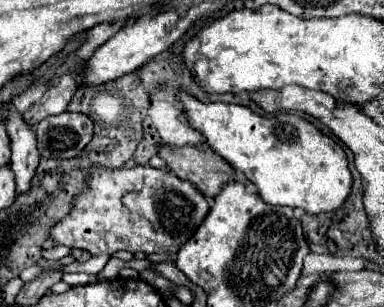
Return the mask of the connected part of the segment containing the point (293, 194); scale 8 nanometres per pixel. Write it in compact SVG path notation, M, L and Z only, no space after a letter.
M176 91L178 101L184 105L184 115L192 129L202 135L202 143L206 143L214 153L222 155L230 165L242 171L258 189L258 195L270 205L288 205L300 207L310 215L318 215L324 211L338 209L350 193L352 173L348 169L348 157L344 149L328 135L324 135L310 121L294 115L294 113L274 113L274 115L258 115L246 105L236 103L202 103L186 91Z

